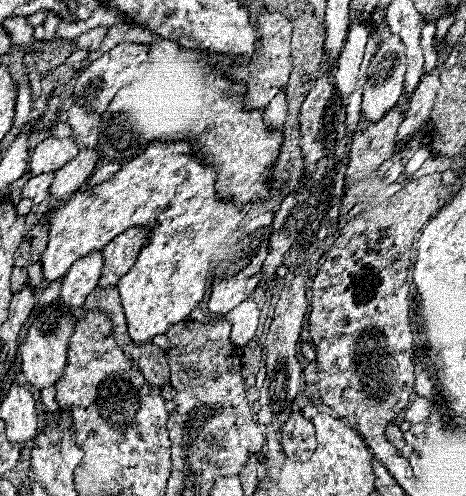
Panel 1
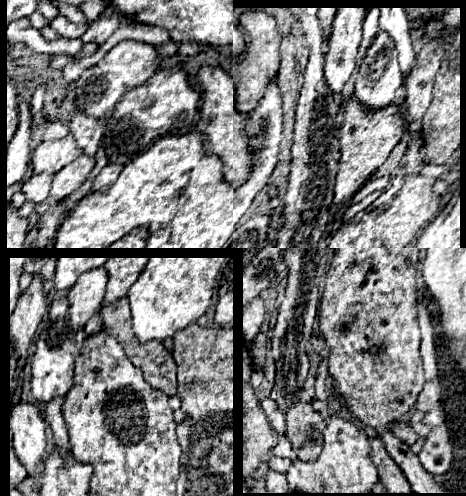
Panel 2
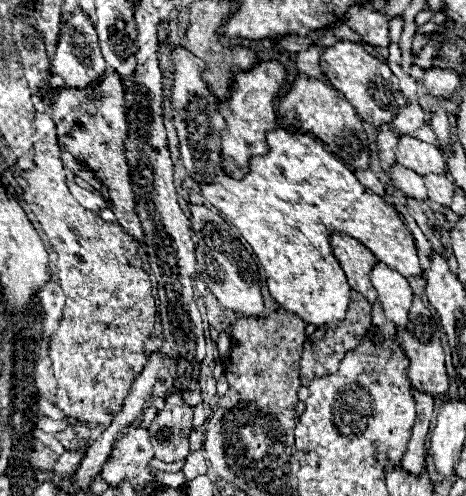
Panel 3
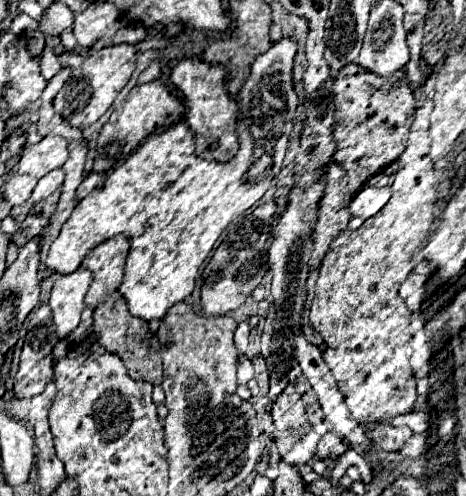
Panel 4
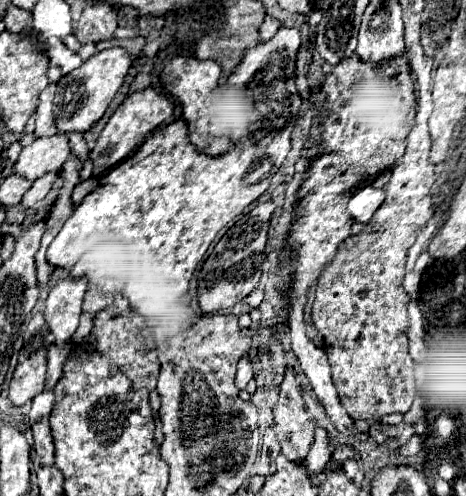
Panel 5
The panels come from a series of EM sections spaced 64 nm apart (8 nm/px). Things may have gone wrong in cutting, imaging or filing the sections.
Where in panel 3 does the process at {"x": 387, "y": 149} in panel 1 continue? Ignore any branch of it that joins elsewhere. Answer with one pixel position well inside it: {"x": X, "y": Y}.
{"x": 91, "y": 126}

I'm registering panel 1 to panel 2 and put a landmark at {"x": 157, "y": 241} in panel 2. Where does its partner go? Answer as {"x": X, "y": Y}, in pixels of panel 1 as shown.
{"x": 151, "y": 242}

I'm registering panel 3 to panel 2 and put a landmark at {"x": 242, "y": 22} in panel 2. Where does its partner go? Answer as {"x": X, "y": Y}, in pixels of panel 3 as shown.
{"x": 216, "y": 15}

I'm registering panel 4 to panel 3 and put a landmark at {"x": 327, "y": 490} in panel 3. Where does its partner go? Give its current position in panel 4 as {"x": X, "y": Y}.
{"x": 138, "y": 490}

